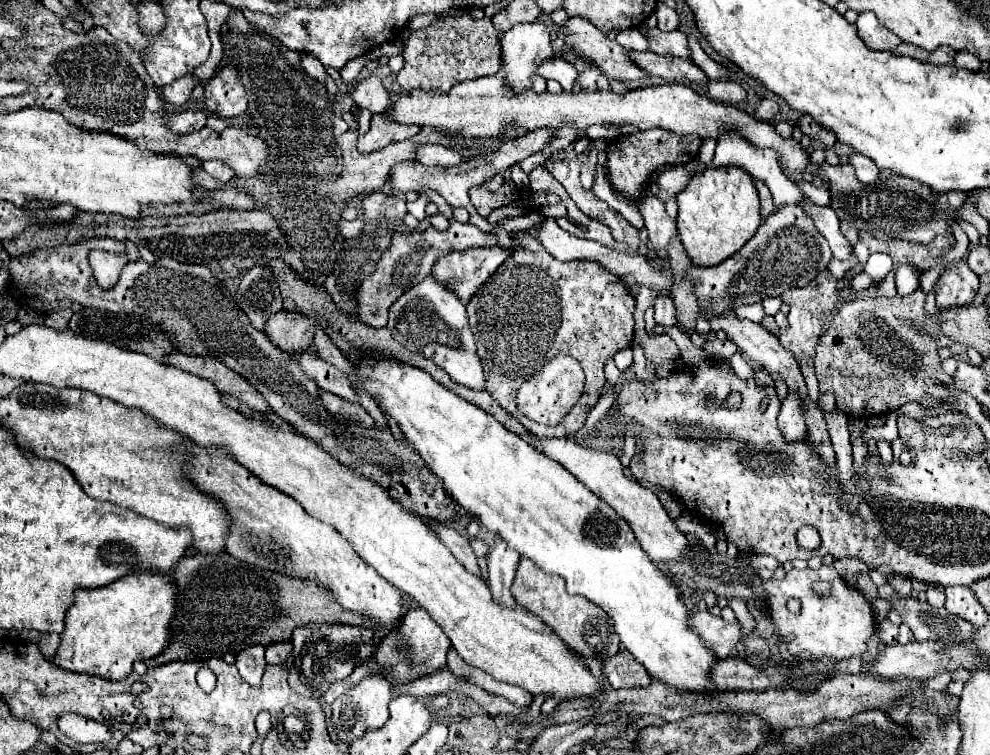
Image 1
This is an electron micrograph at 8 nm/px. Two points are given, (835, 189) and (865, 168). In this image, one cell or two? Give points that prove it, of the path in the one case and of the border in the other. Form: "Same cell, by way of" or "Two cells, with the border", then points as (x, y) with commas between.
Two cells, with the border (849, 163), (854, 167), (858, 180), (860, 180), (860, 182), (863, 182), (864, 184), (872, 184), (872, 182), (875, 182), (880, 177)

